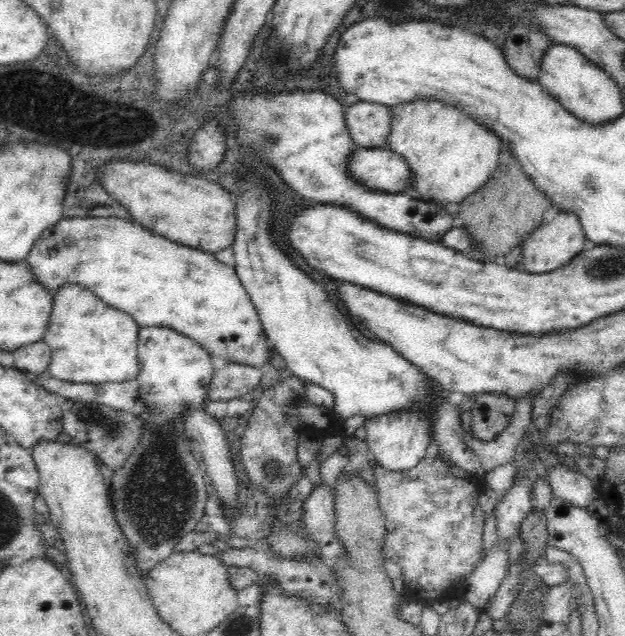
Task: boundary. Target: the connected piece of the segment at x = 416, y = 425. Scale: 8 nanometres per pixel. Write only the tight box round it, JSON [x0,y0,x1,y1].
[365,409,430,472]

